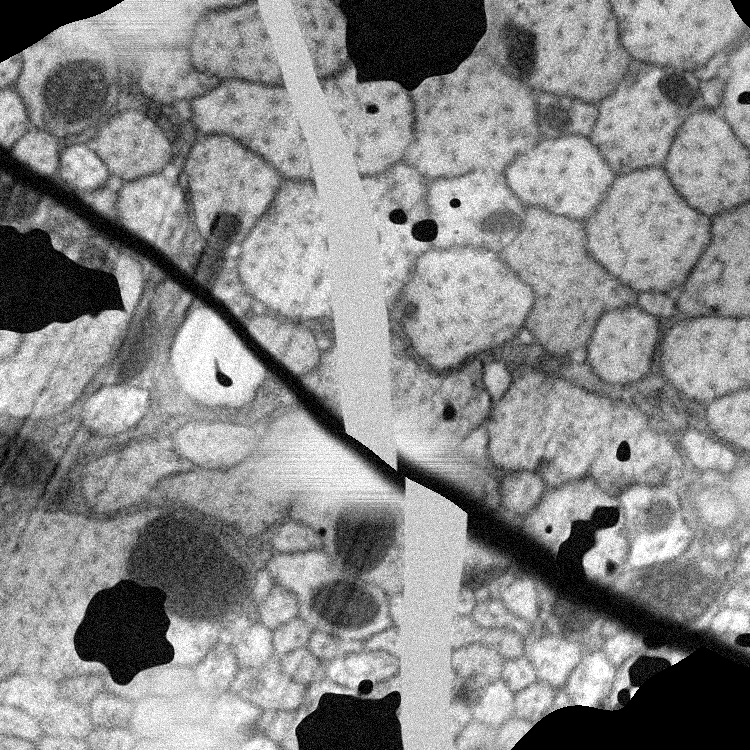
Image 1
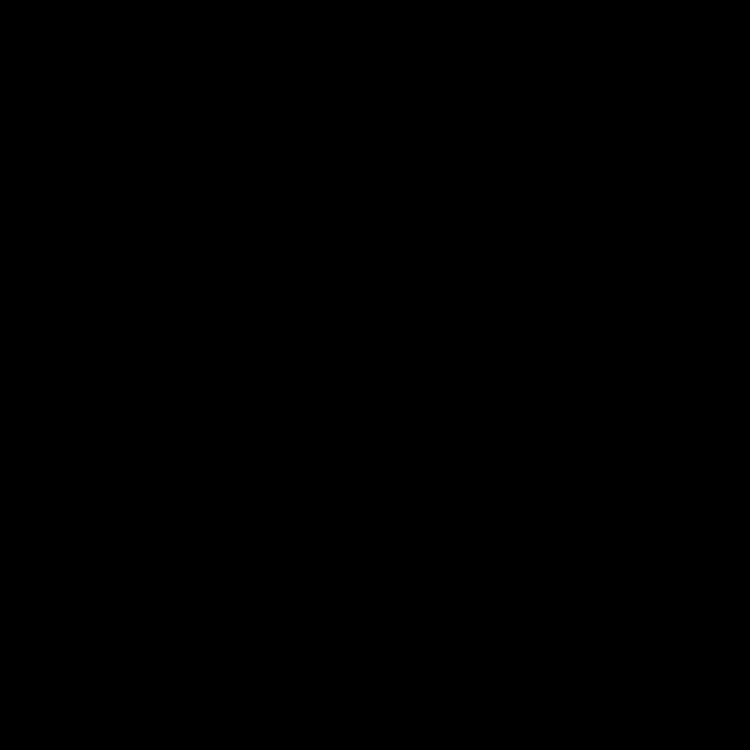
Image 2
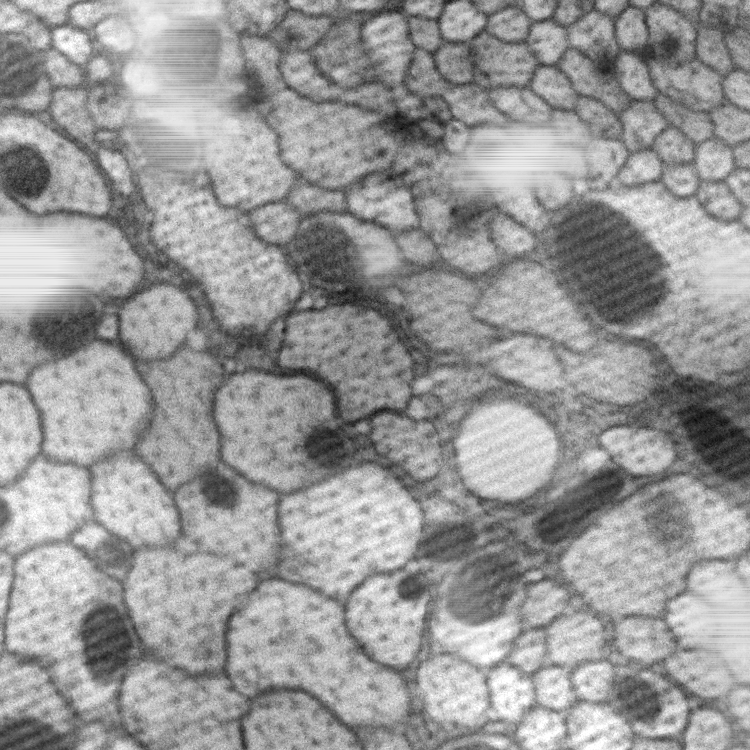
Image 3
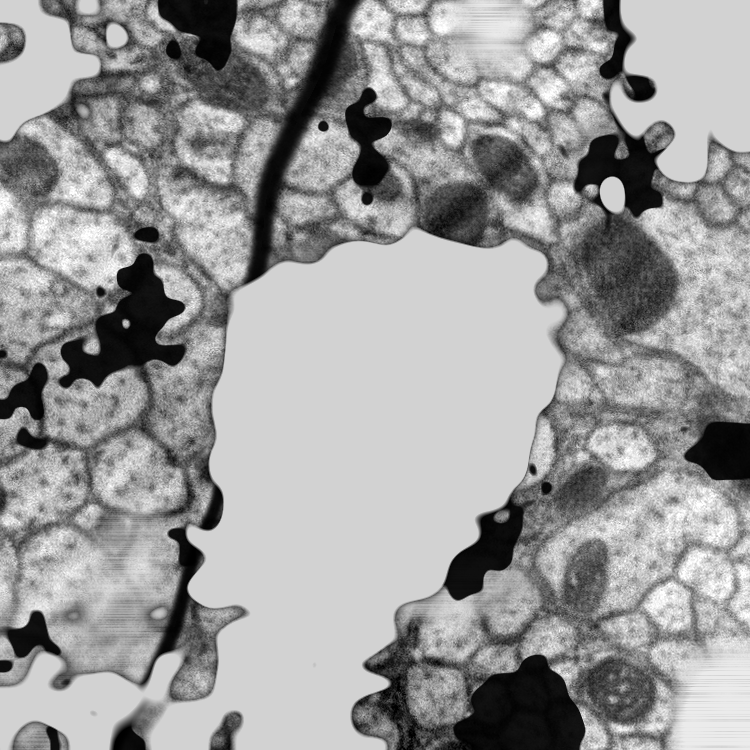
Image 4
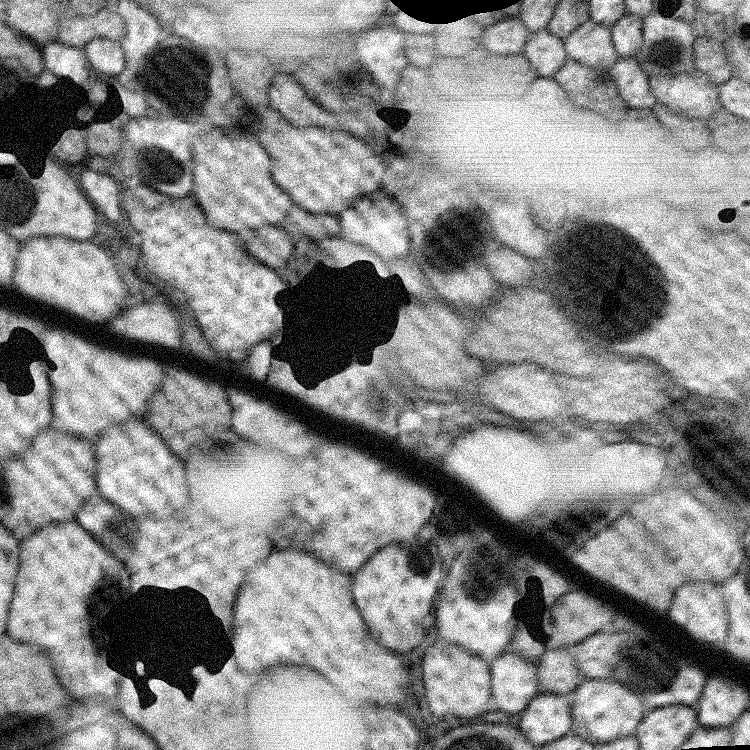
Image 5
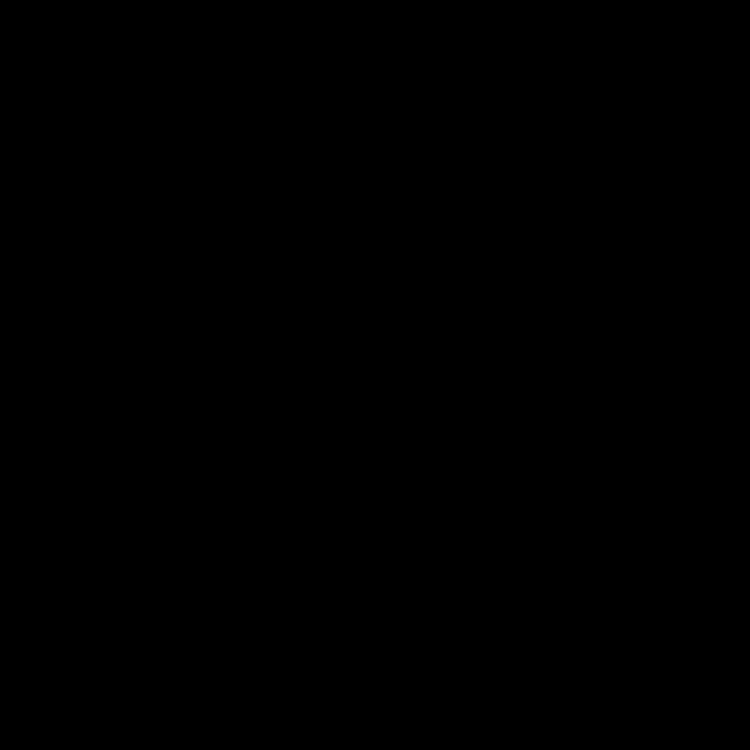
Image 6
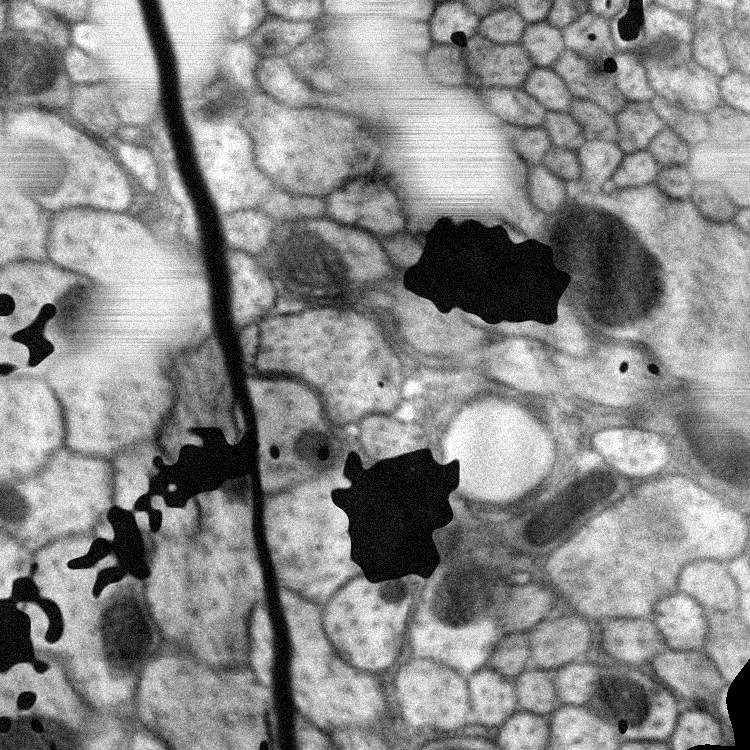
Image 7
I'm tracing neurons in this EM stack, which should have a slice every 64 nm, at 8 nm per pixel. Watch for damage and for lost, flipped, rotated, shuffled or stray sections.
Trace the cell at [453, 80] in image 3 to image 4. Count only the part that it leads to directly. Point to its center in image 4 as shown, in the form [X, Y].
[451, 57]

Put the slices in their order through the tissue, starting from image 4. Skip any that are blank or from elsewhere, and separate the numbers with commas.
4, 1, 5, 7, 3

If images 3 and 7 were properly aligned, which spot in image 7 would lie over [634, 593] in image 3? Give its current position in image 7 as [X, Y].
[624, 595]

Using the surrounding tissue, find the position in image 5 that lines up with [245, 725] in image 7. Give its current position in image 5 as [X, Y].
[227, 716]

